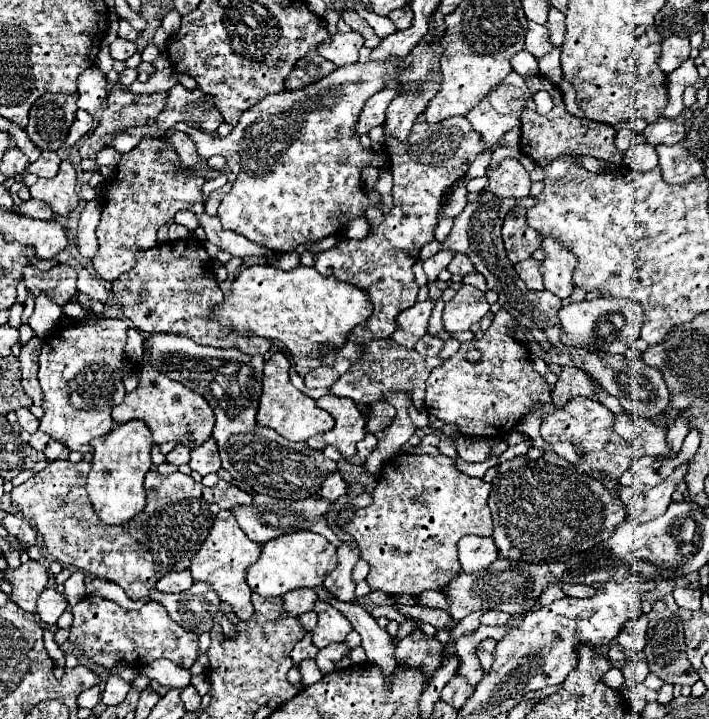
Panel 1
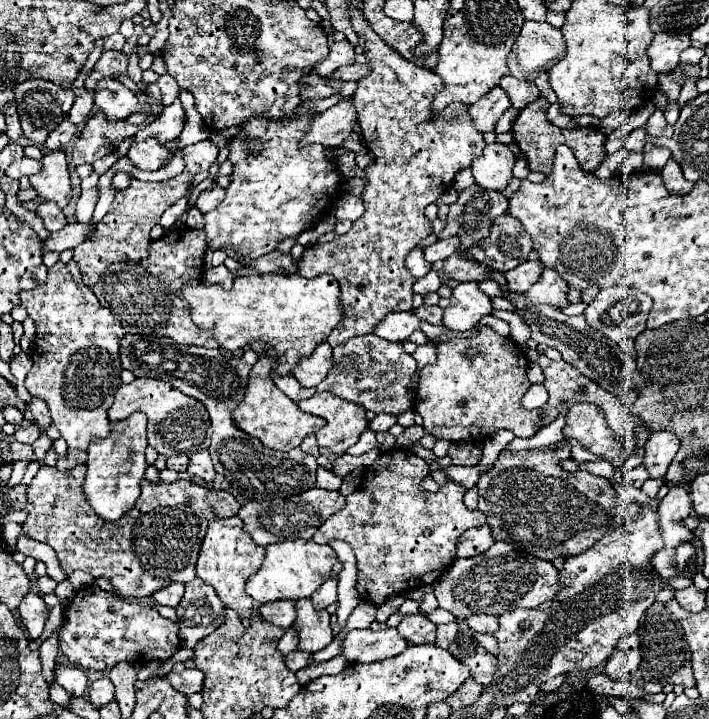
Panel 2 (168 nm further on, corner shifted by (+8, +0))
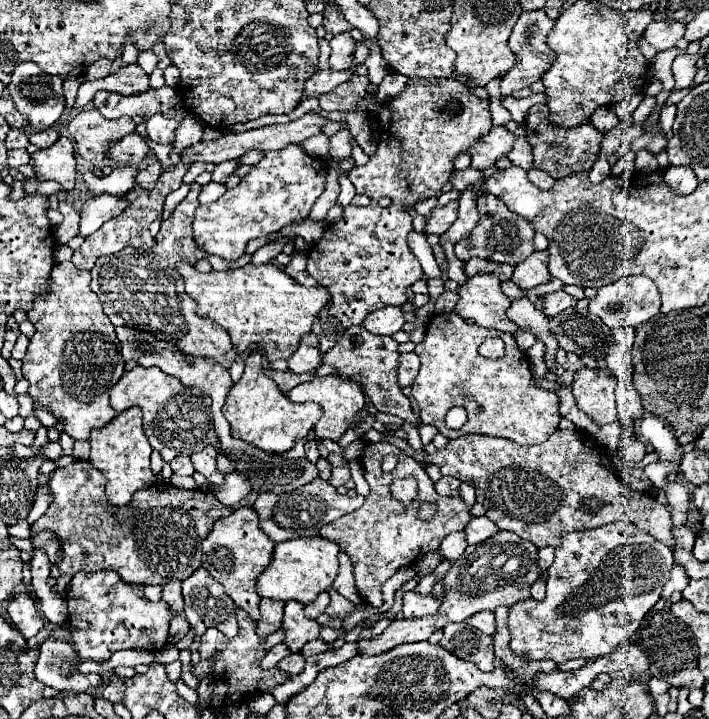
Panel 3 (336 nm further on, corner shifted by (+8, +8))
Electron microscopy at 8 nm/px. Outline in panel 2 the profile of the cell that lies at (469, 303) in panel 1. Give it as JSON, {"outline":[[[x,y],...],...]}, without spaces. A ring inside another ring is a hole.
{"outline":[[[475,281],[459,283],[449,297],[449,307],[443,313],[443,325],[455,331],[469,331],[481,317],[493,311],[489,297],[479,291]]]}

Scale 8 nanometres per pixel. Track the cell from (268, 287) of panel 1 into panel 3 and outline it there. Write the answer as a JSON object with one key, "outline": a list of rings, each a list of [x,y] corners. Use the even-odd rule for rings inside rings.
{"outline":[[[181,261],[177,269],[185,281],[185,291],[197,301],[197,315],[219,323],[231,335],[237,353],[243,353],[249,343],[261,345],[270,363],[287,360],[297,351],[299,339],[311,333],[317,313],[331,301],[325,287],[303,287],[273,263],[199,273],[195,265]]]}

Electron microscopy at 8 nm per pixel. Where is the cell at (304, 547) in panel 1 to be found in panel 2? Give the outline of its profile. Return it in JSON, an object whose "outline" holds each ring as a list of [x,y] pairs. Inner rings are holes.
{"outline":[[[287,539],[281,543],[271,543],[265,547],[263,565],[247,581],[247,593],[257,603],[269,603],[277,599],[297,601],[303,597],[311,597],[311,593],[329,577],[335,561],[337,561],[335,551],[329,545],[319,545],[315,541]]]}

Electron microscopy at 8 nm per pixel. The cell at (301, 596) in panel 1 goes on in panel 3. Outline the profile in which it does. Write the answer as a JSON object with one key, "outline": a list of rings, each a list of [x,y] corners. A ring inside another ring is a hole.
{"outline":[[[261,599],[259,607],[261,607],[261,621],[257,623],[257,635],[267,637],[267,635],[275,633],[277,629],[281,629],[285,603],[275,601],[275,599]]]}

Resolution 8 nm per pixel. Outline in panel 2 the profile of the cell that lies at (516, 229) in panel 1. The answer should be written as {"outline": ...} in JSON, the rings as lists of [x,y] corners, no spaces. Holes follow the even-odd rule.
{"outline":[[[505,213],[495,219],[489,239],[485,239],[479,247],[473,247],[471,257],[491,269],[505,273],[527,261],[531,249],[531,237],[523,231],[521,223]]]}

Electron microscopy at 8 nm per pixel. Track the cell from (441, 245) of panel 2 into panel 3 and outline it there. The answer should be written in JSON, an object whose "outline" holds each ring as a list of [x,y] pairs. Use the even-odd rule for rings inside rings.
{"outline":[[[467,187],[461,197],[459,197],[459,217],[457,221],[449,227],[449,231],[445,233],[445,237],[449,241],[459,241],[459,239],[465,239],[473,229],[475,229],[475,223],[479,219],[479,211],[477,211],[477,203],[475,203],[477,195],[475,195],[475,189],[473,187]]]}

